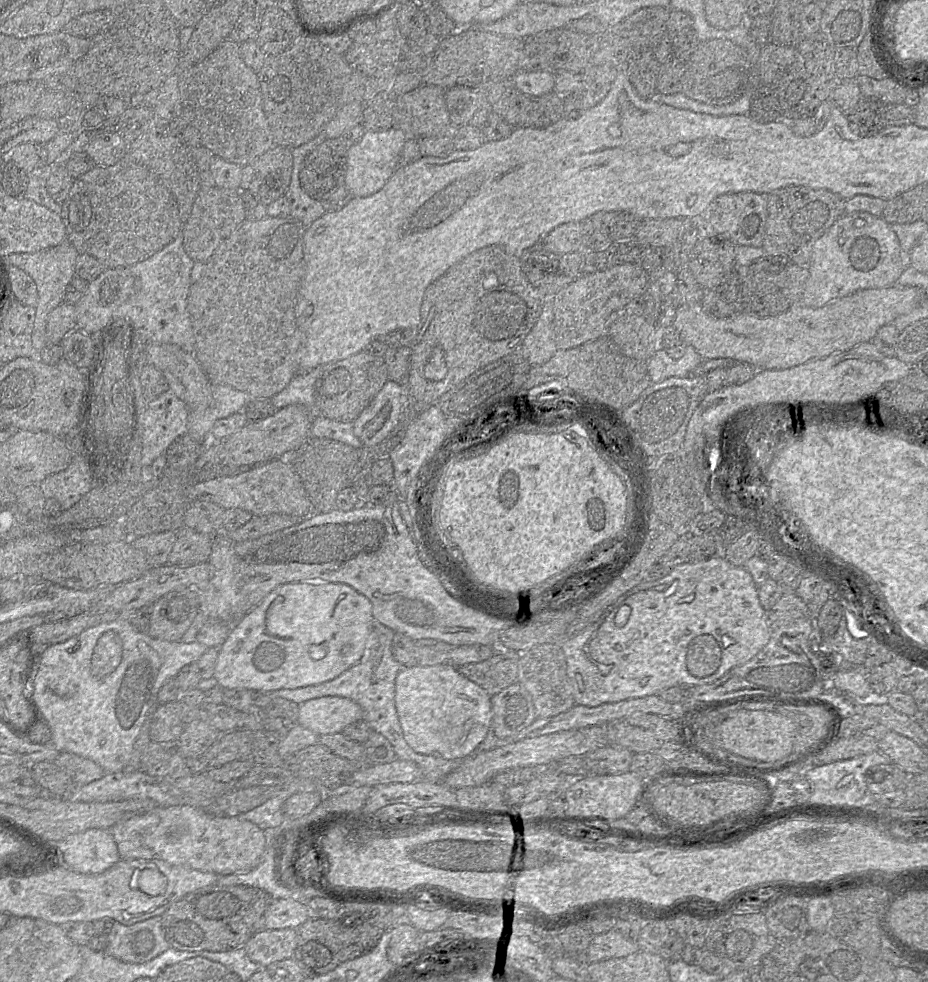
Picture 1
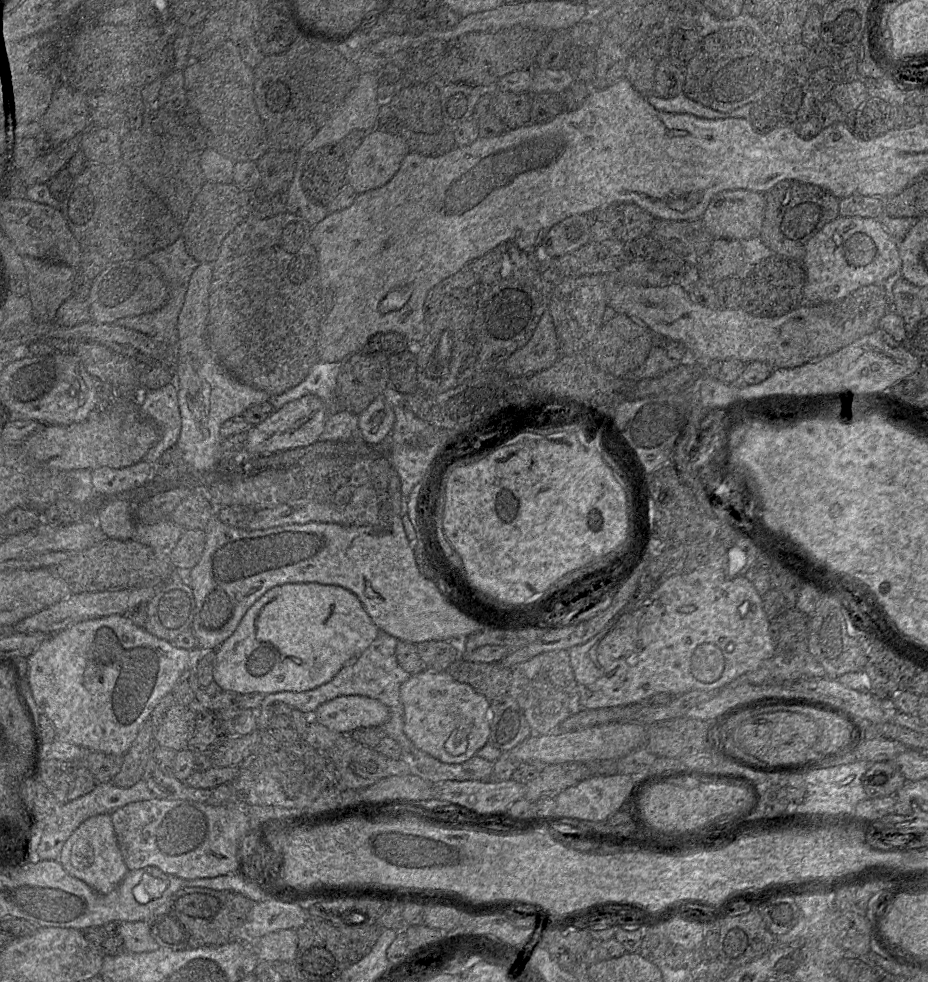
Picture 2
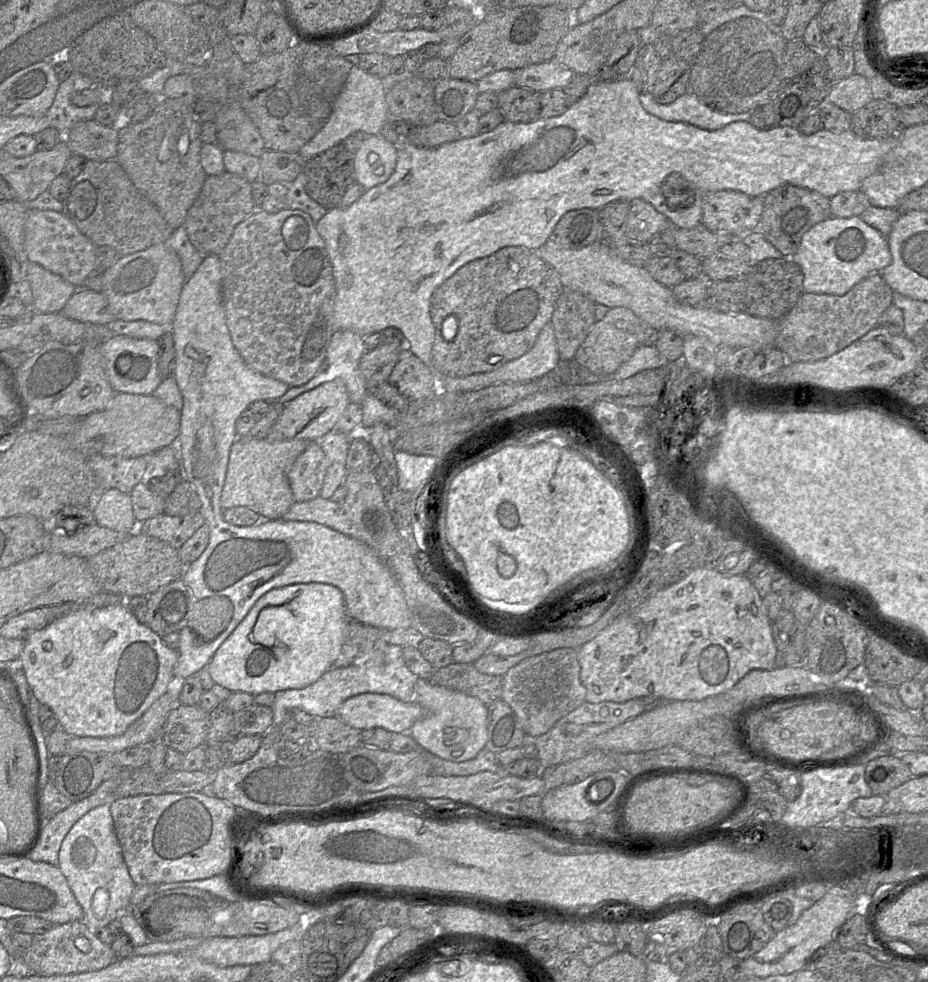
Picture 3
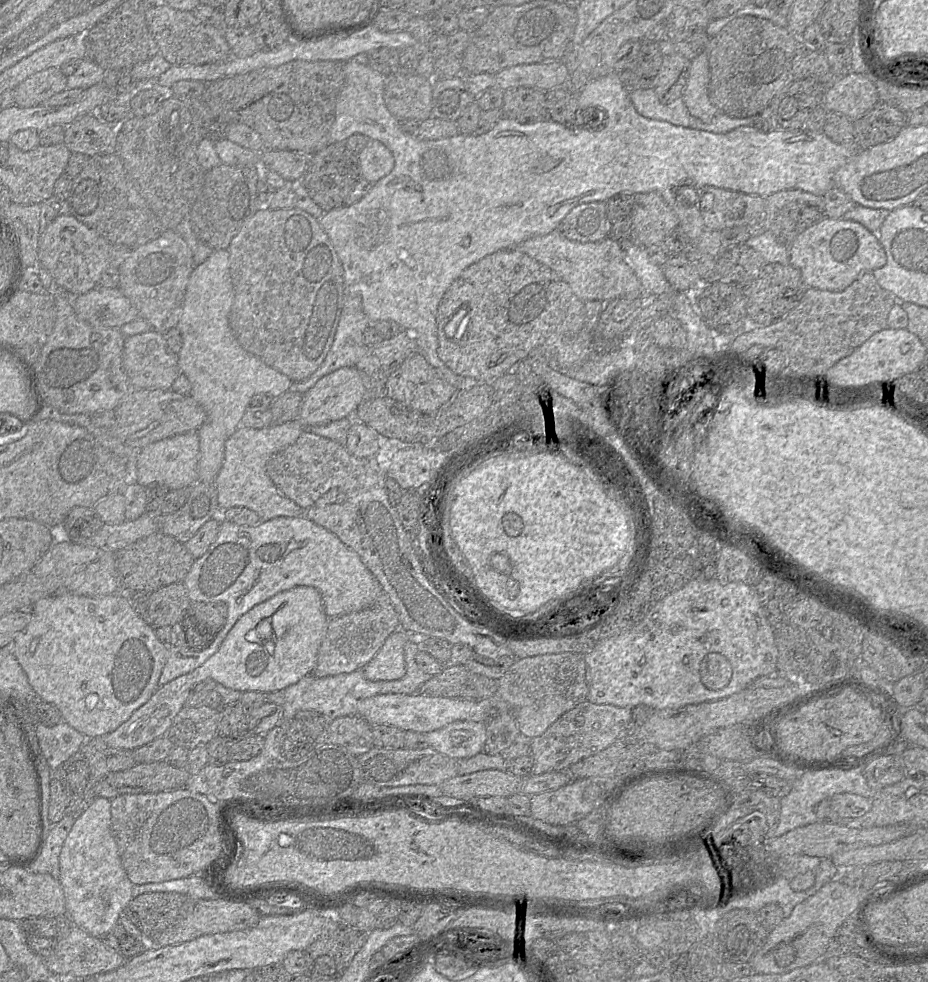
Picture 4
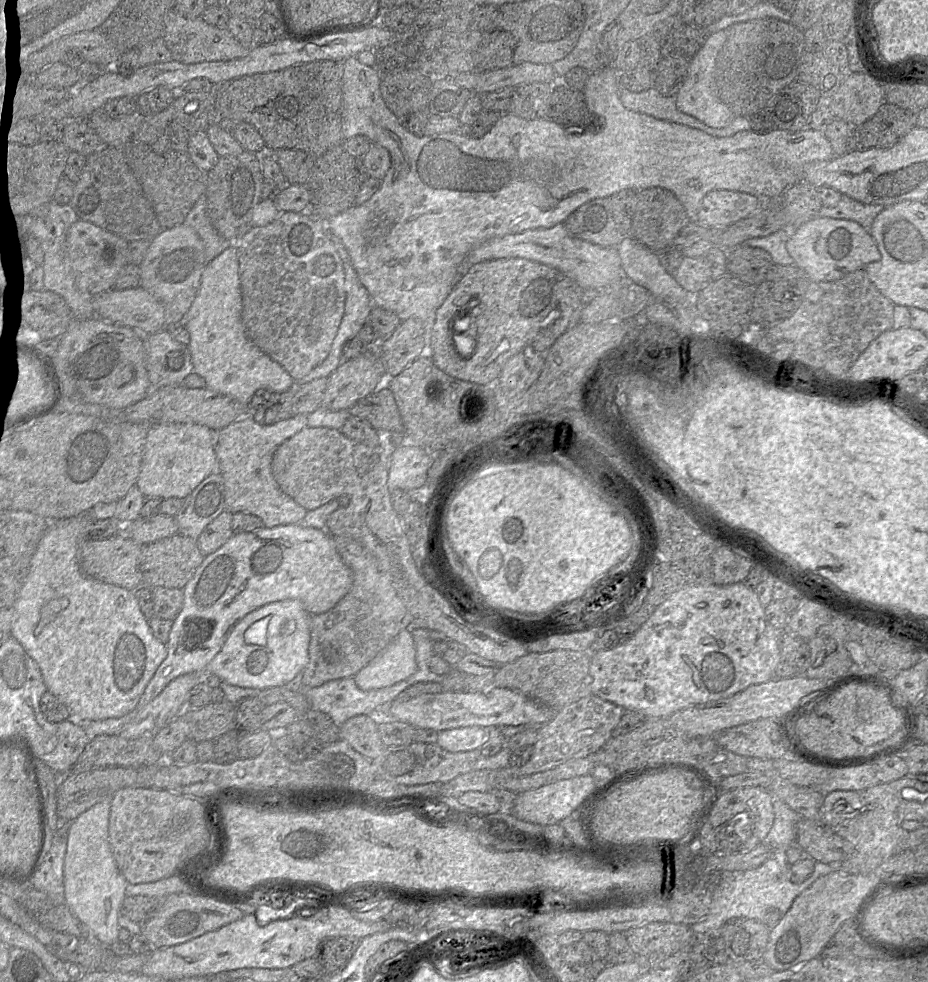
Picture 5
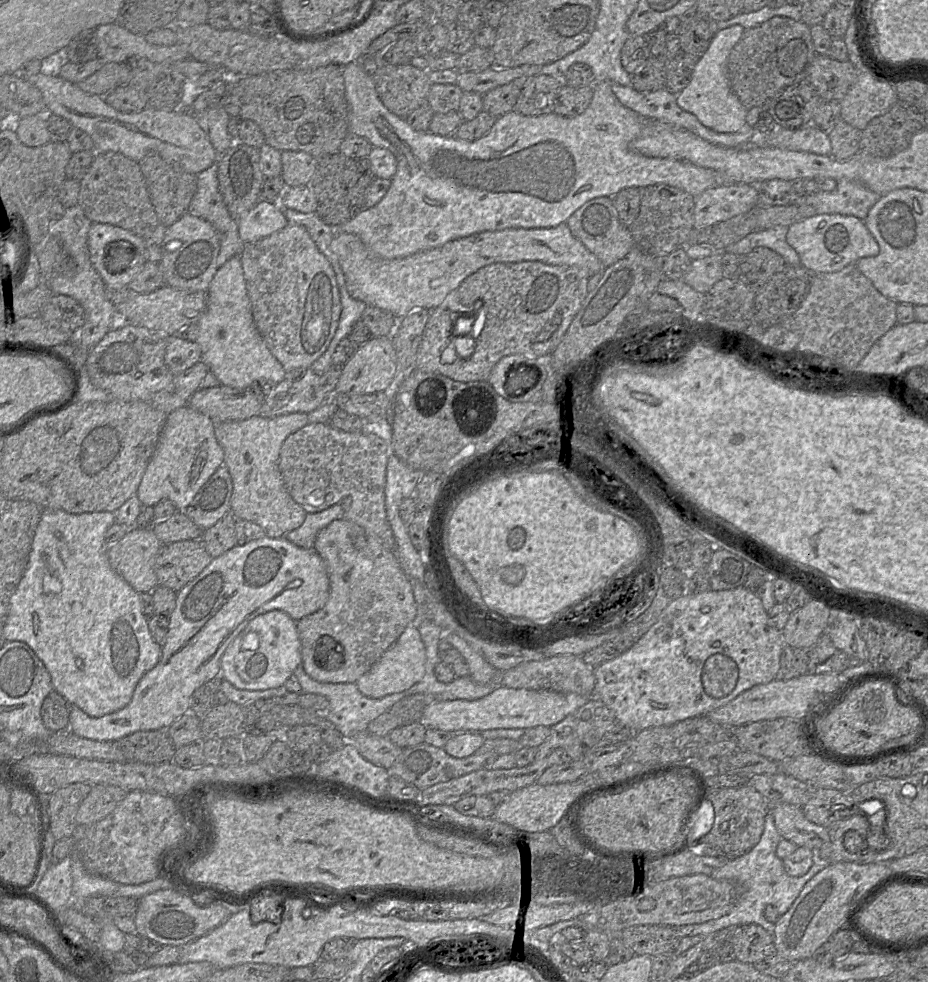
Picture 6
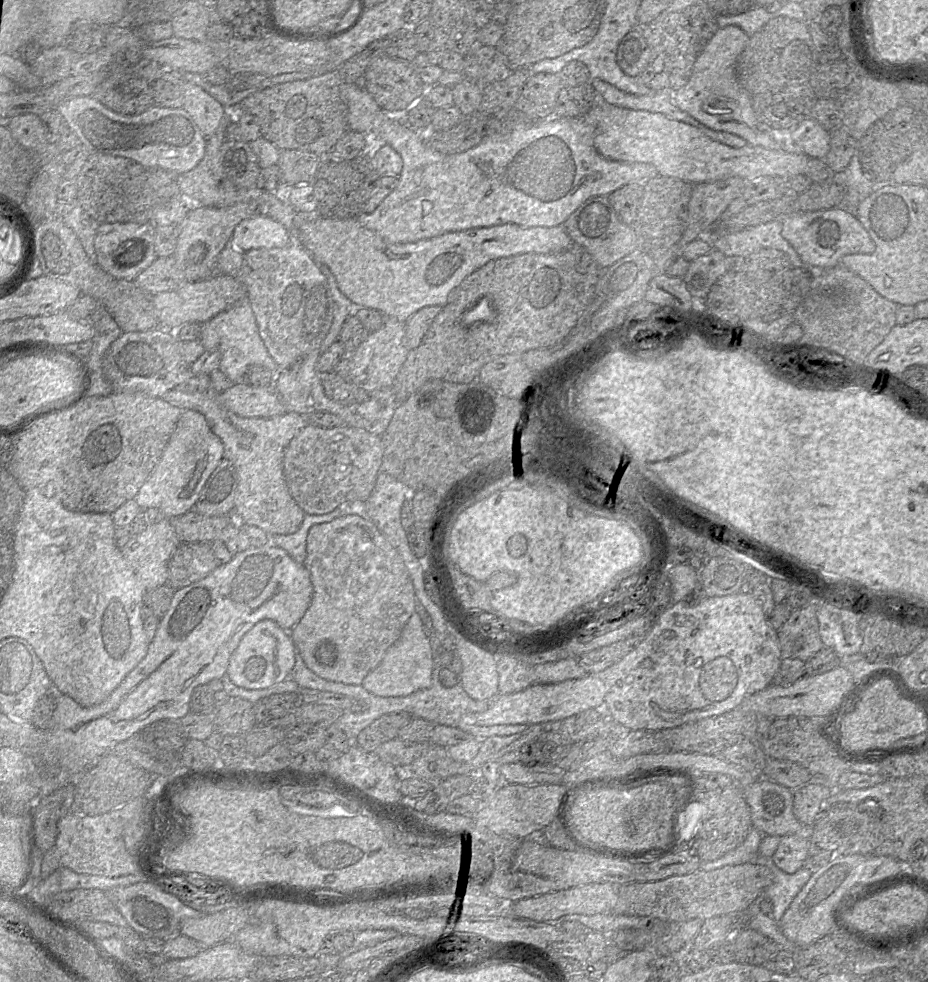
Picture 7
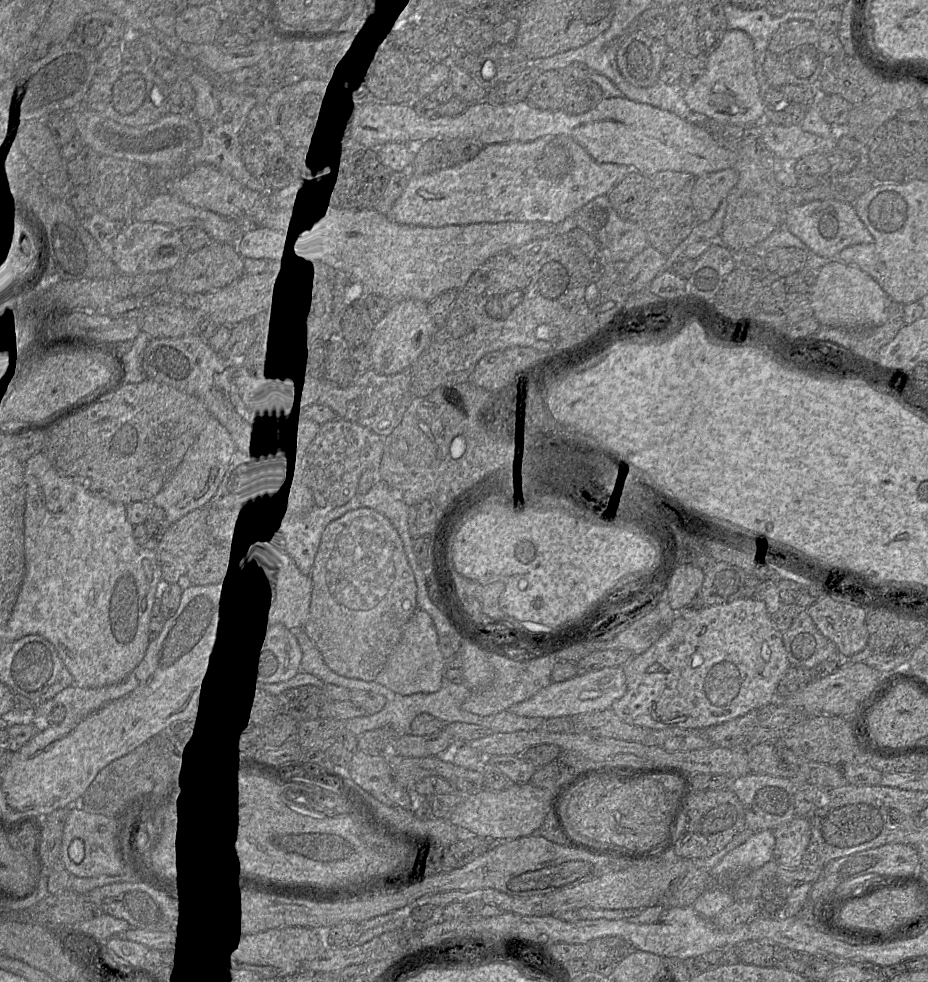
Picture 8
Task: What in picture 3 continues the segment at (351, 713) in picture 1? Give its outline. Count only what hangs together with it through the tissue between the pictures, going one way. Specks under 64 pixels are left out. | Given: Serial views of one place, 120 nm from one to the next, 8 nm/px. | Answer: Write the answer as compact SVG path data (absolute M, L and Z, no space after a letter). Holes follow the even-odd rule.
M361 693L345 700L335 716L359 730L382 727L399 733L409 732L423 715L424 710L416 702L402 702L387 694Z

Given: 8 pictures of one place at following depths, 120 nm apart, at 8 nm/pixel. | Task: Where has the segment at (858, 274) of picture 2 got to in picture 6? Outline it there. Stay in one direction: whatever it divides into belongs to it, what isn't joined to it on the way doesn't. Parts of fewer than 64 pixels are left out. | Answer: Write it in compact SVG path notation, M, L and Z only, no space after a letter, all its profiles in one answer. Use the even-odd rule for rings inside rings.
M819 214L796 221L788 227L787 242L798 253L801 265L816 273L838 272L880 251L864 221L852 215Z

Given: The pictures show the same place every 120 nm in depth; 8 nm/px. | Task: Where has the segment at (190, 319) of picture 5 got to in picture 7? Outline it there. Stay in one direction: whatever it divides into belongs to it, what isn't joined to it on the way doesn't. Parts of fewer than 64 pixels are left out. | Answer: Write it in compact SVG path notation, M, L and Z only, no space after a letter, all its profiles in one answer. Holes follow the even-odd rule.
M243 298L230 308L218 313L202 324L199 337L206 351L218 351L221 354L219 369L235 383L245 381L250 365L264 366L277 373L280 368L270 356L260 337L255 315L248 298Z

